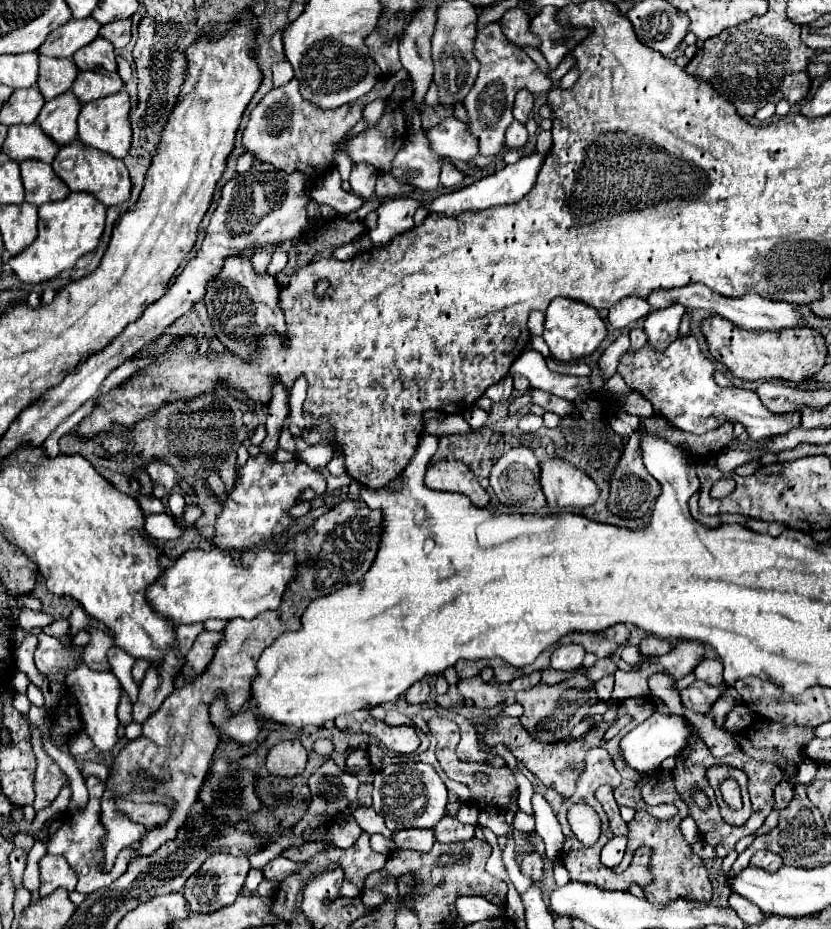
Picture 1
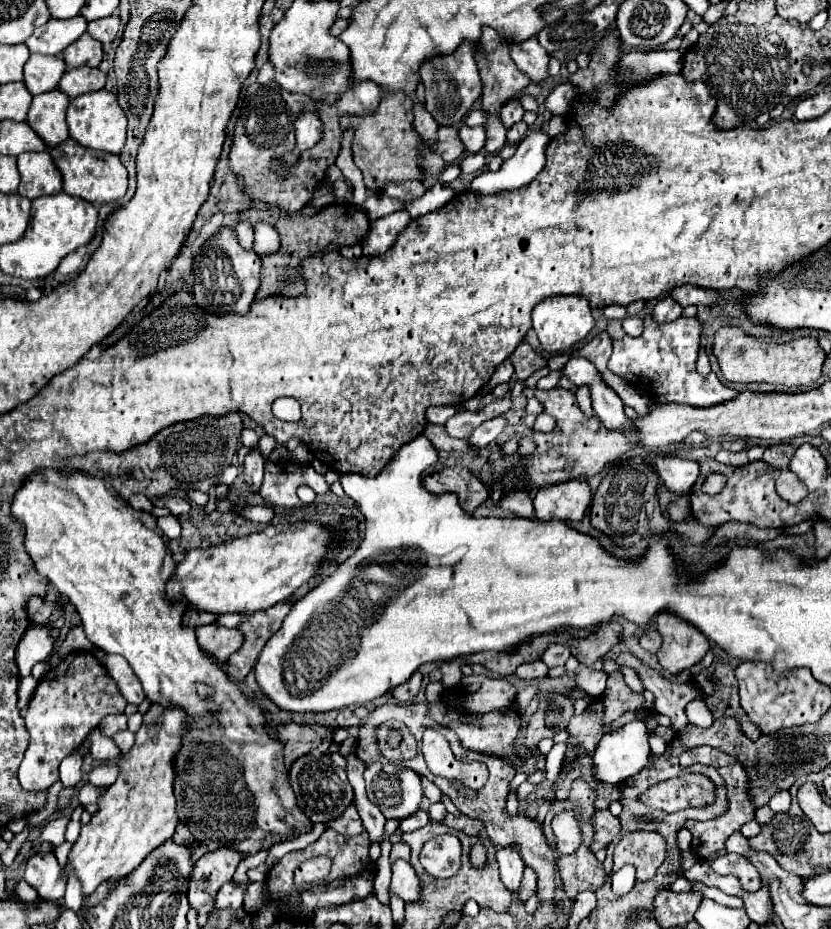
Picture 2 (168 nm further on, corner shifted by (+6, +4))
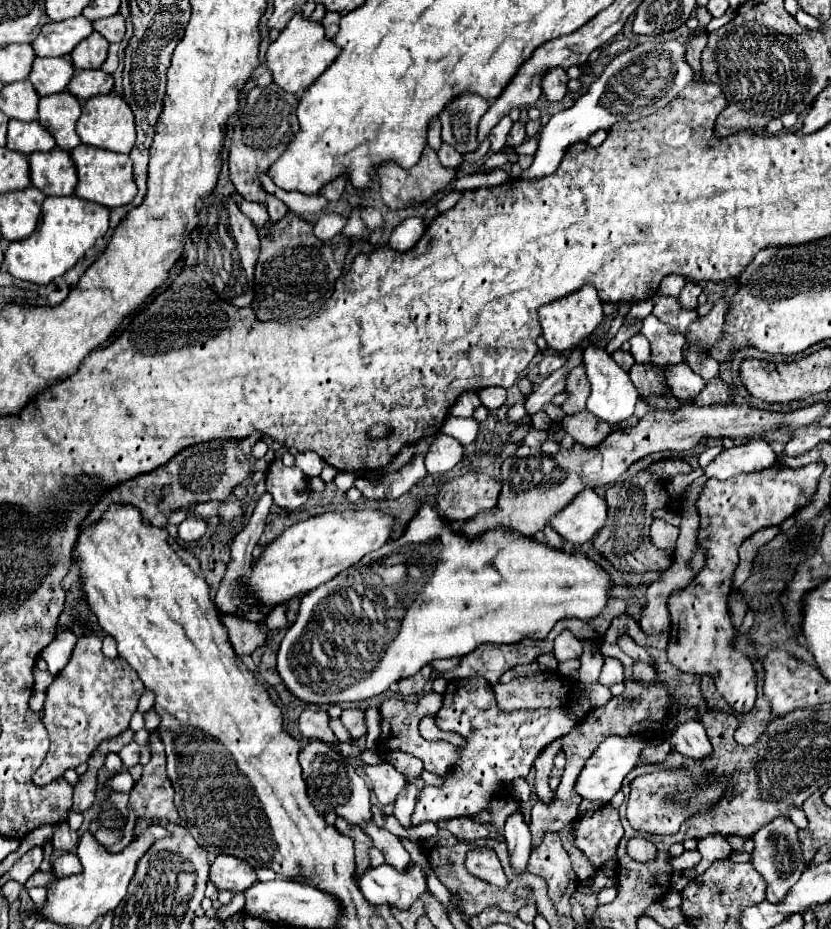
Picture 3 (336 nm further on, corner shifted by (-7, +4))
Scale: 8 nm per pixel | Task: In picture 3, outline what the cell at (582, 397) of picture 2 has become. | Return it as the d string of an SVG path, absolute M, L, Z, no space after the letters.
M581 411L577 415L566 415L561 425L579 445L585 445L585 447L595 447L603 443L603 439L613 431L609 423L599 421L589 411Z

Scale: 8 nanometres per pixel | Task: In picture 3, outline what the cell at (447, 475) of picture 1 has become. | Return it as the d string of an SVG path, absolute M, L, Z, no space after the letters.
M465 473L441 487L437 493L437 507L449 521L471 519L479 511L495 507L501 483L489 475Z

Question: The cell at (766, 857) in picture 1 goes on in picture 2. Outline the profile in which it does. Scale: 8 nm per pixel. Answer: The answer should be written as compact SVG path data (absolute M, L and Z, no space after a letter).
M722 855L718 857L716 861L712 861L710 865L718 875L736 875L740 881L742 881L742 887L746 891L758 891L762 887L762 881L760 881L760 875L758 875L758 869L750 863L748 857L744 855Z

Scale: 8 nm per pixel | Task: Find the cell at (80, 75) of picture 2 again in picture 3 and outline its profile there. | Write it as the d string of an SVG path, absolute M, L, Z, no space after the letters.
M87 69L87 71L77 71L67 85L67 91L75 95L79 101L85 101L89 97L109 93L113 89L113 77L103 73L101 69Z

